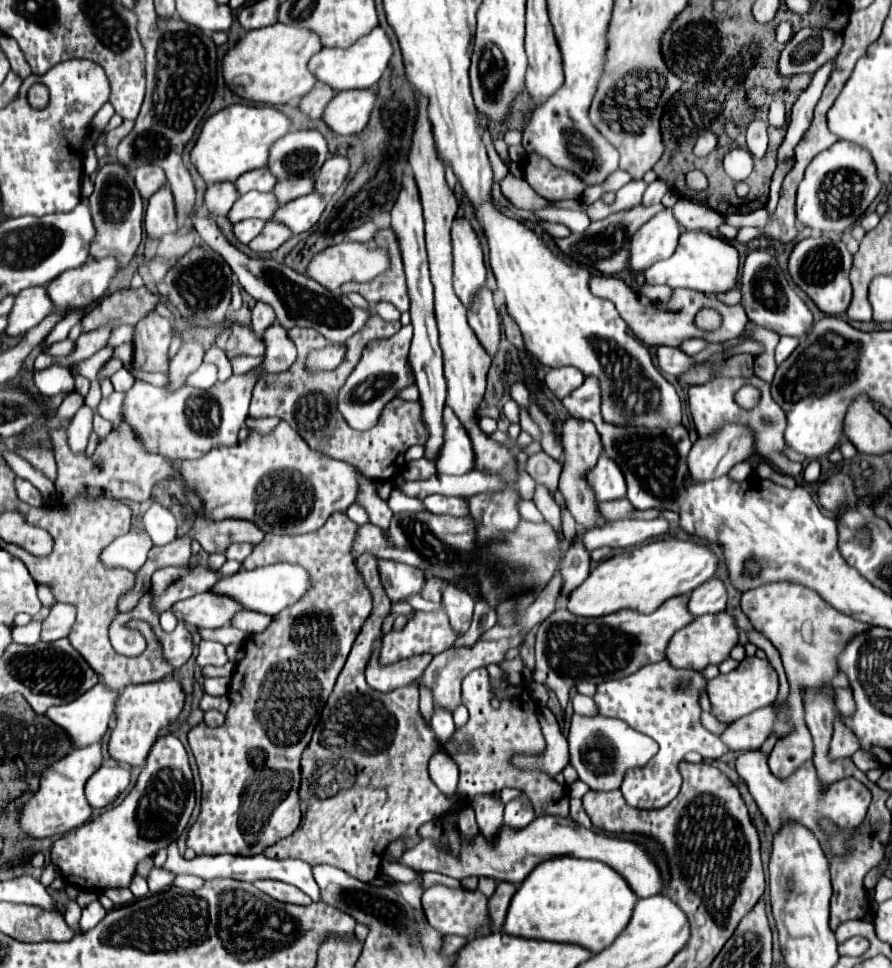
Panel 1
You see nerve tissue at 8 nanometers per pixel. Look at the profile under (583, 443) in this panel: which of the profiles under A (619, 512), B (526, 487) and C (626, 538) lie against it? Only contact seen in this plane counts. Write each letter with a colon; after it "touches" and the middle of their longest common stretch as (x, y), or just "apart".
A: touches (600, 513)
B: apart
C: touches (594, 527)

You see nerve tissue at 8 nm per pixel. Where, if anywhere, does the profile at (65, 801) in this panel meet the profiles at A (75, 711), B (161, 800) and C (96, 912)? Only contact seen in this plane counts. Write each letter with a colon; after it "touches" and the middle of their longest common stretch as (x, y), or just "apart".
A: touches (87, 746)
B: touches (75, 828)
C: apart

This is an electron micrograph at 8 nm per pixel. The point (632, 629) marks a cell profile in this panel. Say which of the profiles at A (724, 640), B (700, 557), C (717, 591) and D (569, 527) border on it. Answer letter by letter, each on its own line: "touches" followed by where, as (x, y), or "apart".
A: touches (673, 634)
B: touches (622, 609)
C: touches (686, 608)
D: apart

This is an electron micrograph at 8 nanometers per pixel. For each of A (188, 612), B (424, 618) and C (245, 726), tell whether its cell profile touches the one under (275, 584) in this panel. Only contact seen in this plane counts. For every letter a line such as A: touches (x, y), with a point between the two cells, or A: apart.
A: touches (227, 596)
B: apart
C: touches (291, 563)

